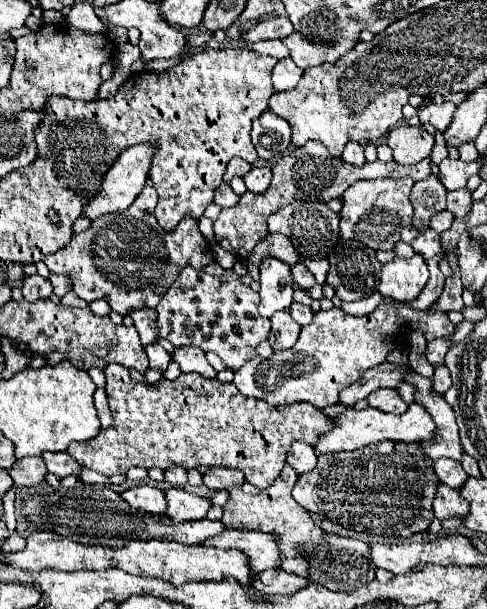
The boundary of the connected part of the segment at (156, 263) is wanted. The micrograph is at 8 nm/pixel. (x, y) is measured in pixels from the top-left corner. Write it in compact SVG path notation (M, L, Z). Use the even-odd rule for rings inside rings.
M151 183L143 187L133 205L125 211L107 213L91 221L85 233L73 235L65 249L51 253L43 259L51 273L67 275L73 283L73 291L85 299L105 299L113 311L127 315L129 309L155 309L169 285L179 277L181 269L191 265L201 271L213 263L209 243L201 237L197 221L183 219L175 231L167 233L157 225L153 215L157 205L157 193Z

